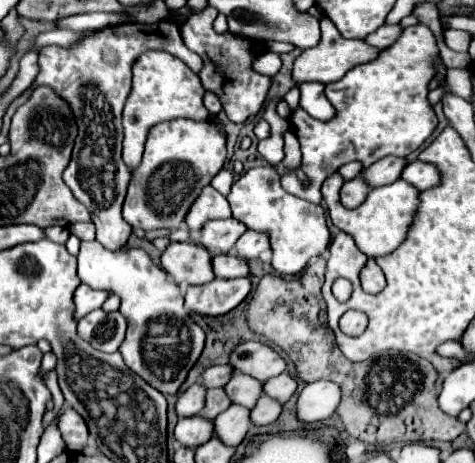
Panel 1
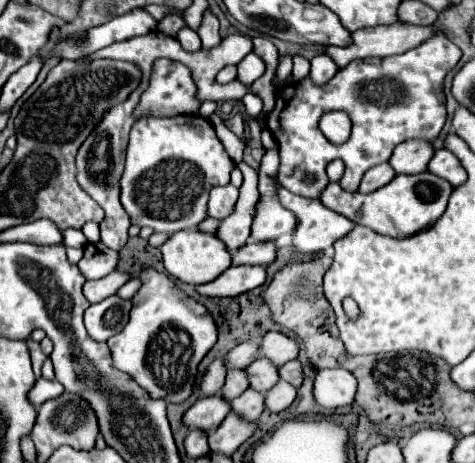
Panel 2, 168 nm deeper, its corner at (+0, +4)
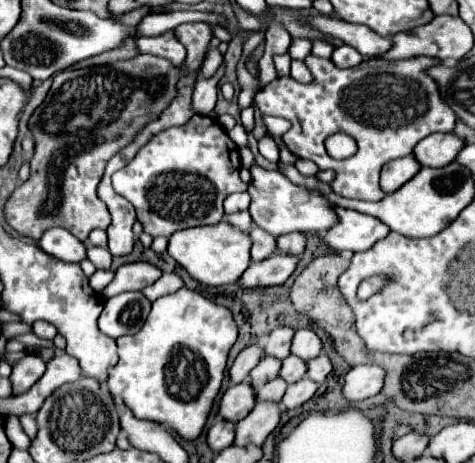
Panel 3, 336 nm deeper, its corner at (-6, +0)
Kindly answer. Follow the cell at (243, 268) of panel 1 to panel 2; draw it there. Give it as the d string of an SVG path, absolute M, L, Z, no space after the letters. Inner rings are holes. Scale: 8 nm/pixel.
M247 242L243 248L231 254L231 264L271 264L275 260L273 242Z

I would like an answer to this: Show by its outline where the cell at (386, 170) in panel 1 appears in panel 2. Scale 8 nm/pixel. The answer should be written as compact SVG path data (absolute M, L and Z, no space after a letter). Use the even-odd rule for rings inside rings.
M407 140L393 150L389 164L393 166L395 174L419 174L425 172L431 156L433 156L431 142Z

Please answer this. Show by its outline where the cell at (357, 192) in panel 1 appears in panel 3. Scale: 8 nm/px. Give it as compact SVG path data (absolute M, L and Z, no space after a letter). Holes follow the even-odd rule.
M403 156L399 160L387 162L381 170L381 188L391 194L399 190L407 180L411 180L421 170L421 164L415 160L415 156Z

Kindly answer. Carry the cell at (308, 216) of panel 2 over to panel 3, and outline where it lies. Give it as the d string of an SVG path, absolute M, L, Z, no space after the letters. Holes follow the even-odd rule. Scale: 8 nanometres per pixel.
M337 208L337 214L339 214L339 224L333 226L323 236L323 240L337 252L341 250L363 252L371 248L371 244L387 236L387 232L391 232L387 224L383 224L375 216L367 216L347 208Z

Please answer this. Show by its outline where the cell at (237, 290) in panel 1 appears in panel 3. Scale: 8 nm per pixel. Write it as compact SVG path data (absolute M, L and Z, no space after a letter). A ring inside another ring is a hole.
M275 252L267 260L259 264L251 264L245 274L241 276L241 284L255 288L255 286L275 286L285 284L285 280L295 272L301 256L291 256L283 252Z

